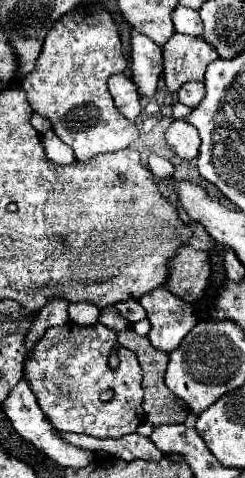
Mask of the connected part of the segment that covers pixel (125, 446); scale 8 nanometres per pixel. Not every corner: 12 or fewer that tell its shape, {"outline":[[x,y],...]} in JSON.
{"outline":[[56,432],[72,445],[118,459],[160,461],[164,453],[140,435],[92,439]]}

